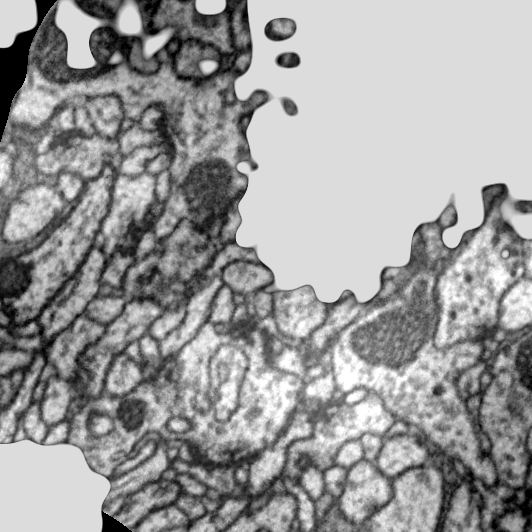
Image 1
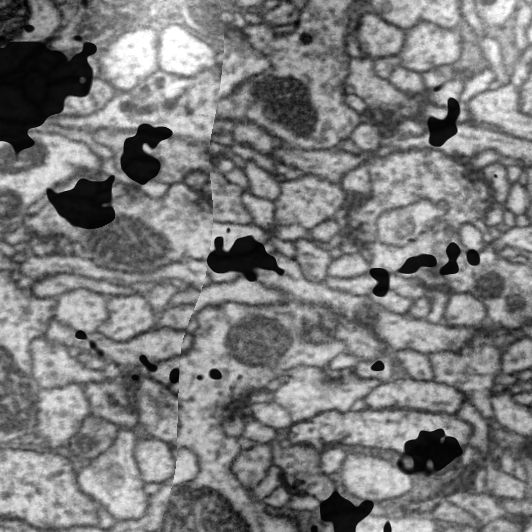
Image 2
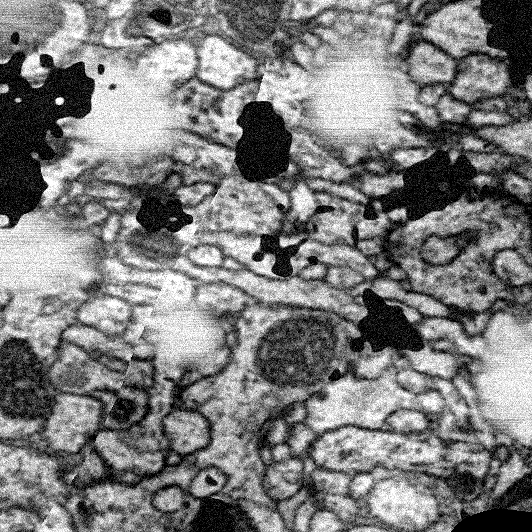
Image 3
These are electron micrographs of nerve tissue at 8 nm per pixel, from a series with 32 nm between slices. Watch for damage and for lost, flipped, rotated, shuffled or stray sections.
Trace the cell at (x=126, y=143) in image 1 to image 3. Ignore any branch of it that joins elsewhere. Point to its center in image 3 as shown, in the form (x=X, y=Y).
(x=281, y=452)

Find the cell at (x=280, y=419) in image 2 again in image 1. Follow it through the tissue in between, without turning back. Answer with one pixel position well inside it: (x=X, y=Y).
(x=134, y=163)

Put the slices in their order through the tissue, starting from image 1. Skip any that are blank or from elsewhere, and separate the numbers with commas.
1, 2, 3

